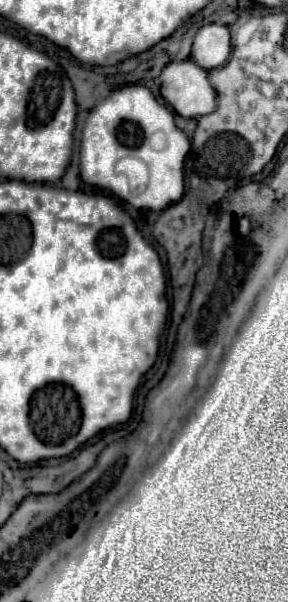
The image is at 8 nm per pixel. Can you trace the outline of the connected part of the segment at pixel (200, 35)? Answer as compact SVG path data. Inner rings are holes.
M209 23L201 27L193 41L191 61L195 61L203 69L215 69L227 63L231 53L231 37L229 27L219 23Z

